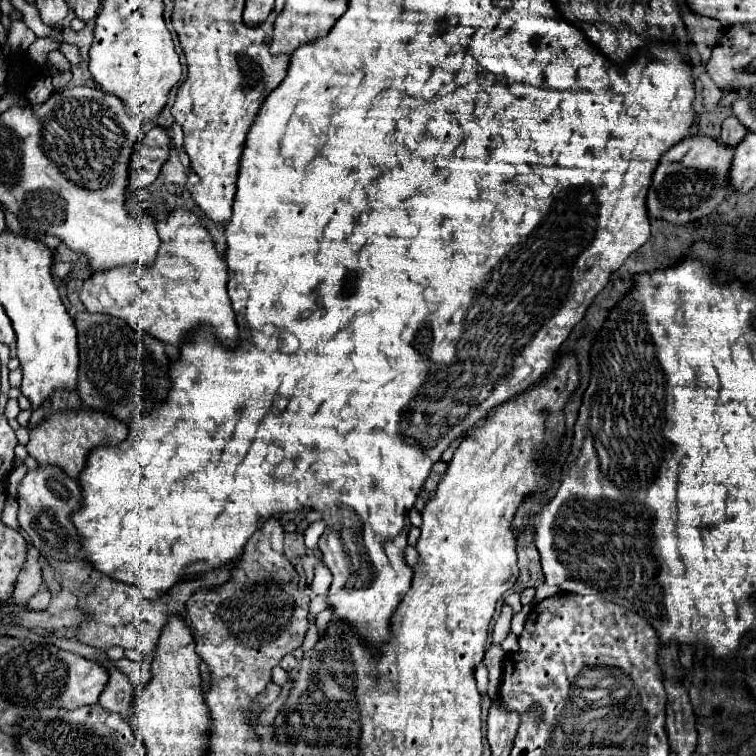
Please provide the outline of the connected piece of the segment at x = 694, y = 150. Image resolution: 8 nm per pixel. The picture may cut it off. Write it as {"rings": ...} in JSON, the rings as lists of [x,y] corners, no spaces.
{"rings":[[[686,137],[664,153],[646,197],[648,217],[666,219],[674,225],[684,225],[710,215],[730,193],[728,167],[734,149],[712,141],[710,137]]]}

